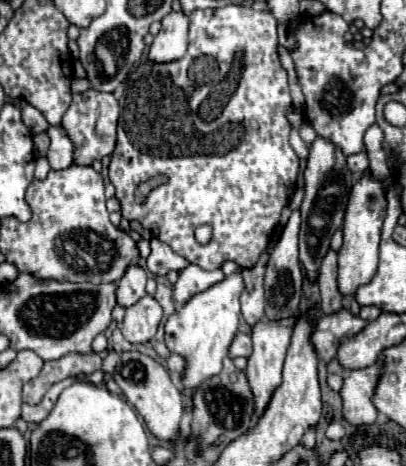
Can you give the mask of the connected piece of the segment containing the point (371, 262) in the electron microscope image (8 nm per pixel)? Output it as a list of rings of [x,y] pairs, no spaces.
[[[363,175],[351,189],[343,221],[343,247],[339,251],[339,289],[343,295],[353,295],[359,285],[365,285],[373,279],[377,271],[379,239],[385,213],[385,187],[379,181],[375,181],[373,175]]]

